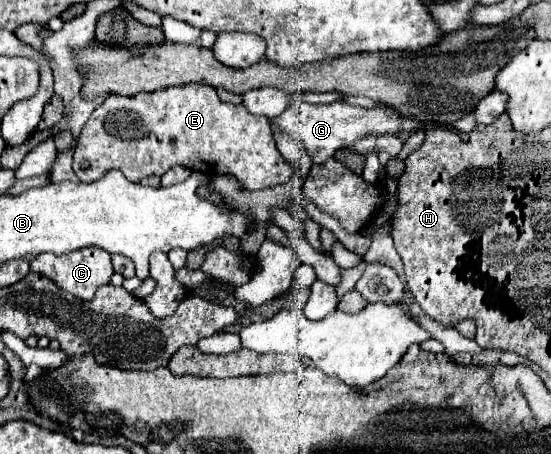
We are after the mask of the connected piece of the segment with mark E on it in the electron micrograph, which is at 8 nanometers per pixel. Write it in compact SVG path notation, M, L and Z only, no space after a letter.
M209 84L171 86L151 94L137 94L133 98L117 94L107 96L83 126L73 154L73 170L81 182L95 182L107 170L119 170L131 182L141 182L147 176L163 176L175 164L203 172L207 176L231 174L241 182L243 188L249 190L263 190L269 186L285 184L295 172L289 160L285 160L275 146L269 118L251 114L243 104L235 106L221 102L215 88Z

